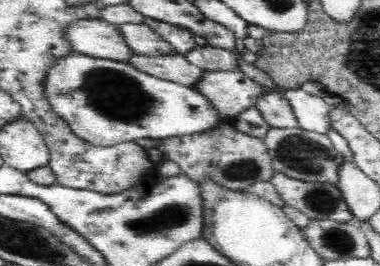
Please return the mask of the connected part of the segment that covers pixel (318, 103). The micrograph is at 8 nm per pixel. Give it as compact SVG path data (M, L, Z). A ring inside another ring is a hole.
M302 89L286 90L282 95L290 101L301 128L326 133L332 127L331 107L325 103L323 96L317 96Z

